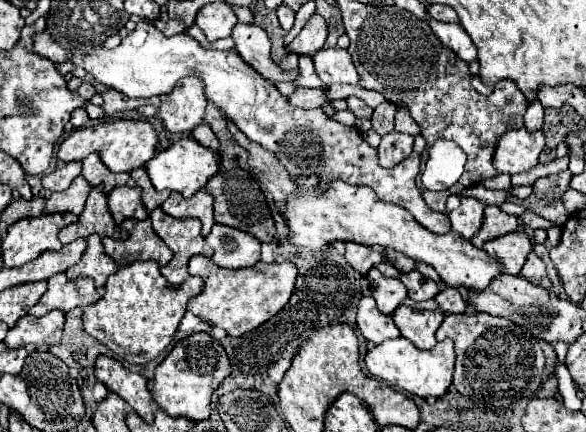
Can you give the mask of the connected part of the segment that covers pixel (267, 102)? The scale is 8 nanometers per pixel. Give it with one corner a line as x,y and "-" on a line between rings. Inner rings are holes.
140,21
116,49
92,47
82,51
66,51
52,41
50,33
44,31
34,37
34,53
50,59
56,65
72,59
78,67
92,73
98,83
128,97
162,97
176,87
178,79
194,75
202,79
206,99
212,101
248,139
272,151
286,167
294,185
298,185
300,177
318,177
320,191
326,191
332,179
342,179
348,185
366,185
378,195
380,201
396,203
408,209
414,219
432,233
444,235
452,229
448,215
432,211
416,187
416,175
420,171
418,153
412,153
396,167
380,167
376,149
360,137
356,127
346,127
330,119
322,109
306,111
300,107
290,107
290,103
286,103
286,95
282,95
274,83
266,81
258,71
254,71
234,49
206,49
186,33
166,37
156,27

